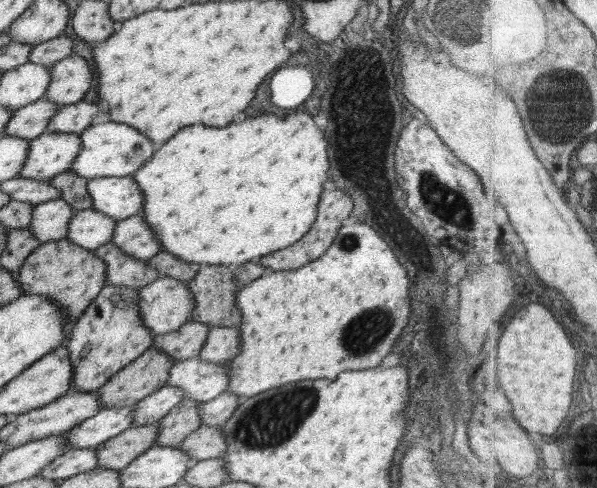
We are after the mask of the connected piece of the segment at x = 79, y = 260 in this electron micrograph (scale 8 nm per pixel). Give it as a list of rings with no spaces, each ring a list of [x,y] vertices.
[[[64,237],[40,244],[26,257],[17,277],[22,295],[48,296],[48,300],[56,301],[73,324],[107,285],[108,273],[106,264],[93,254],[93,250],[84,249]]]

